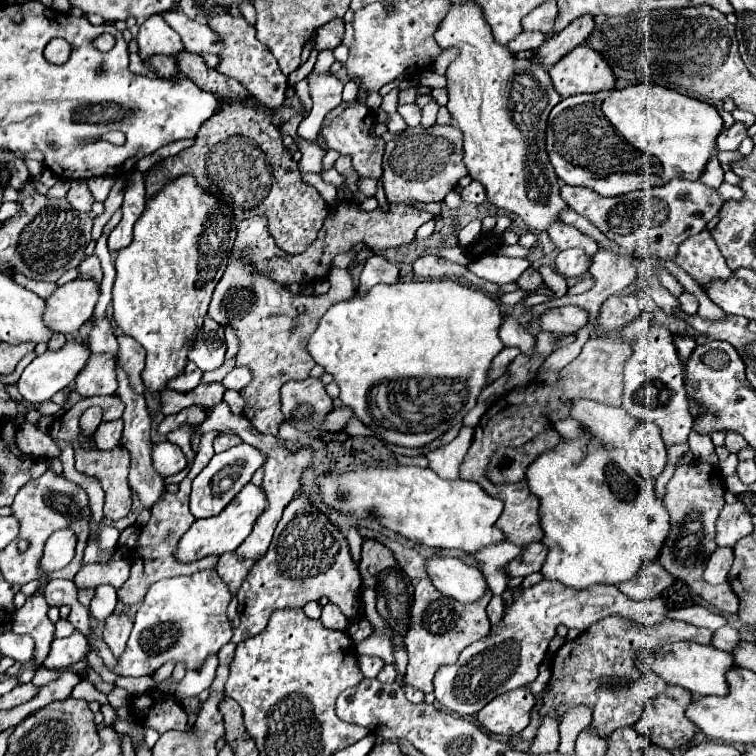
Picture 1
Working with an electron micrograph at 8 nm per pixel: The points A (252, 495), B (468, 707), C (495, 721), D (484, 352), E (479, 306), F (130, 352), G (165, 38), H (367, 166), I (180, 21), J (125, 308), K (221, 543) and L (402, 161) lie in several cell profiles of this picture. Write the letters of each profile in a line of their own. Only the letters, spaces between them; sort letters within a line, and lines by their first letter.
A K
B
C
D E
F
G
H
I
J
L

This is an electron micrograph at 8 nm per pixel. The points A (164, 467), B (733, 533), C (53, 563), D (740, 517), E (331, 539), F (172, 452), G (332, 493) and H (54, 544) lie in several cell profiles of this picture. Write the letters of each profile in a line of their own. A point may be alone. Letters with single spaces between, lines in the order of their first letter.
A F
B D
C H
E
G

